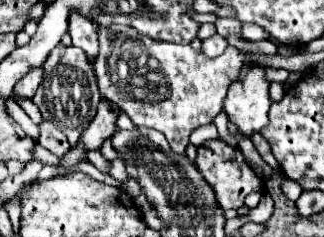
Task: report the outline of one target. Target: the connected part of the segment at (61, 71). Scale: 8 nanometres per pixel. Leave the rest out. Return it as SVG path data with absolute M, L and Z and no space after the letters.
M56 46L56 50L50 54L50 62L56 68L44 68L44 78L42 84L36 90L36 96L32 98L34 104L38 106L38 110L42 112L44 120L54 122L70 140L72 146L80 144L80 136L82 132L88 128L88 124L92 122L98 102L100 102L100 92L98 92L98 84L96 84L96 74L92 68L68 68L60 64L60 48Z

